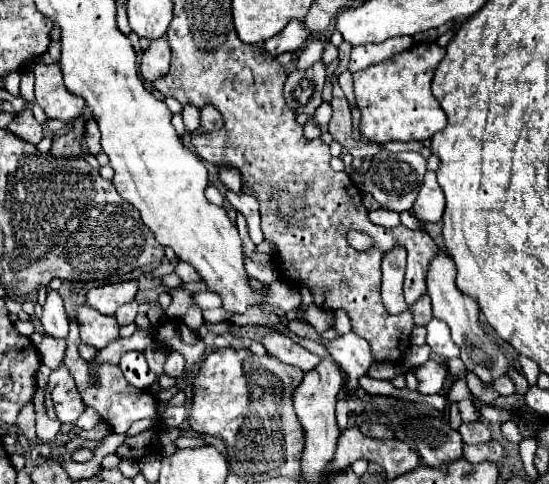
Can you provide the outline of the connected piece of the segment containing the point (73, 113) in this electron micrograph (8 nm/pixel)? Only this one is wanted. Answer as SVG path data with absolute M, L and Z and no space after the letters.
M38 62L32 68L32 74L36 78L36 104L44 108L50 120L62 120L70 124L82 114L86 102L66 90L58 64Z

